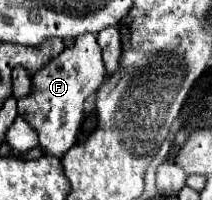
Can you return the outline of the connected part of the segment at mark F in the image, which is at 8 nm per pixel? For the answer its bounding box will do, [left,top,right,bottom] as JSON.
[17,35,105,157]

